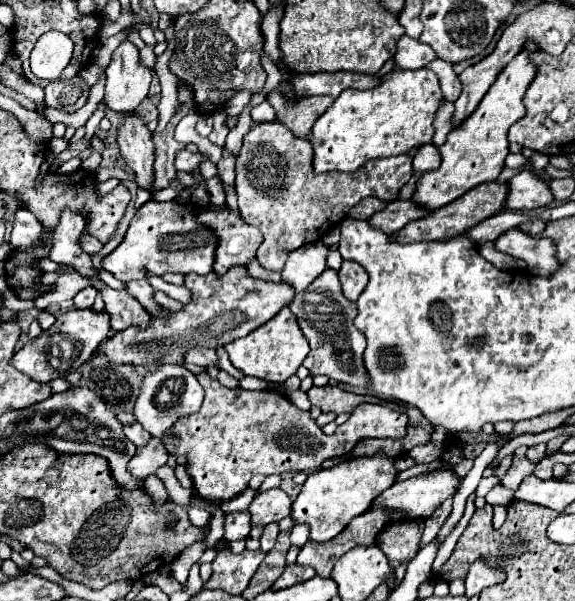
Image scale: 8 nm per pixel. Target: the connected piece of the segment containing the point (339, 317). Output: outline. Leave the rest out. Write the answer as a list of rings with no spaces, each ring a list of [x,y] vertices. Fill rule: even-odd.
[[[325,270],[309,290],[297,292],[293,302],[289,304],[289,310],[293,310],[301,332],[309,340],[311,352],[303,360],[303,366],[309,370],[311,376],[325,374],[327,378],[333,378],[337,382],[345,382],[357,388],[369,386],[369,374],[363,364],[363,352],[365,352],[365,336],[353,326],[357,308],[353,302],[349,302],[343,292],[335,270]]]

